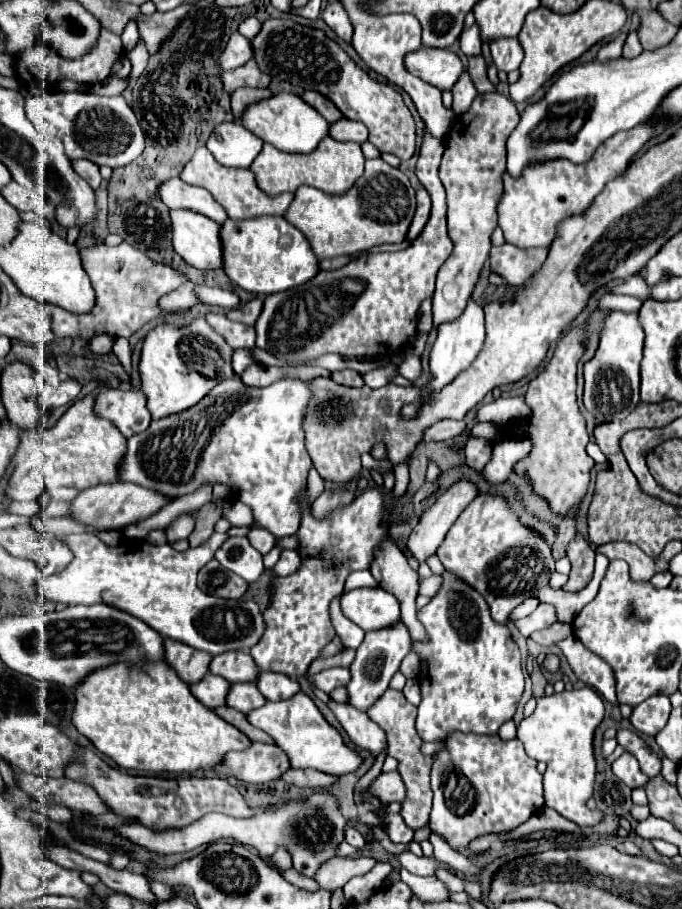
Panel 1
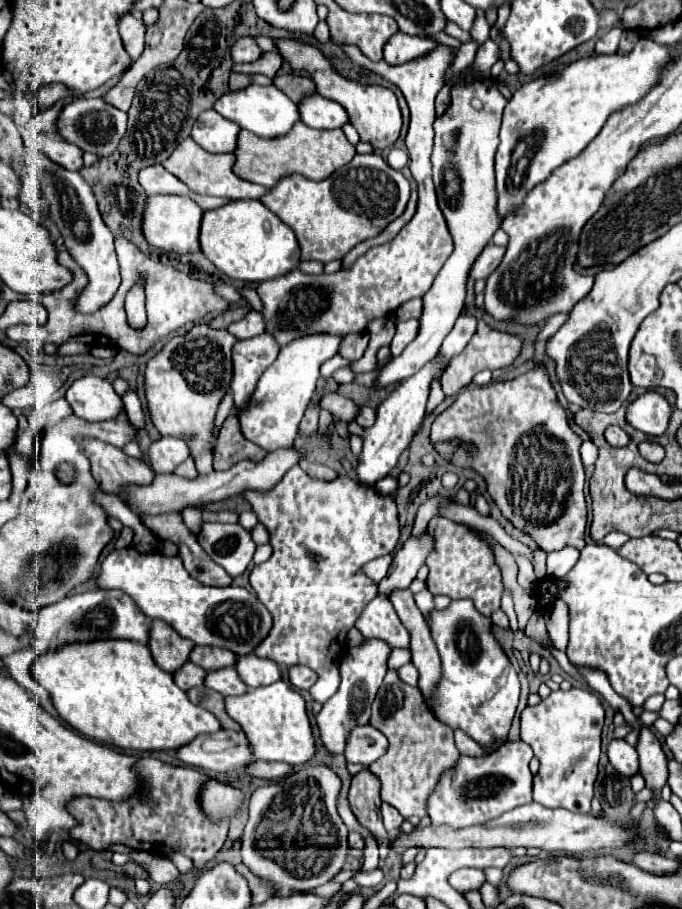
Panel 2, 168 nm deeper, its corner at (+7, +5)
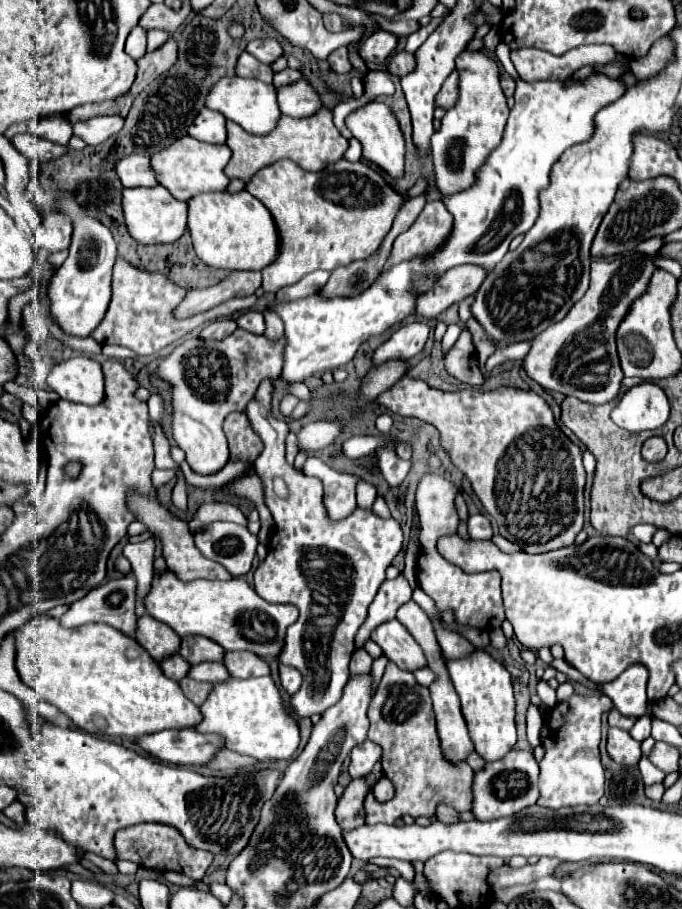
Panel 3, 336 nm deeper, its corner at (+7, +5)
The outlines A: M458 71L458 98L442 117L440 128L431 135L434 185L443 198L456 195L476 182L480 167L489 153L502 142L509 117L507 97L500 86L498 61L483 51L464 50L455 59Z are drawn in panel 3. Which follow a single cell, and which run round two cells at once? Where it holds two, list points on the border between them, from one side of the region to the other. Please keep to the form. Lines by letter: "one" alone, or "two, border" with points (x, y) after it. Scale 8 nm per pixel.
A: one

